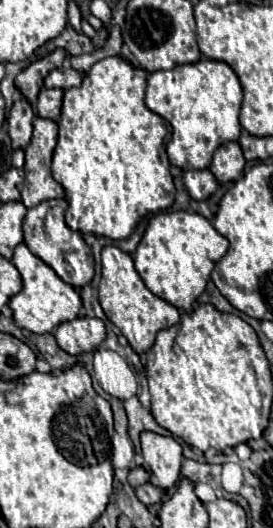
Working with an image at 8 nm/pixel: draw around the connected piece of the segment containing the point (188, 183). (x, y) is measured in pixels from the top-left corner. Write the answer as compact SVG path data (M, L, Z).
M189 170L183 174L183 184L193 200L207 200L217 190L217 180L209 170Z

